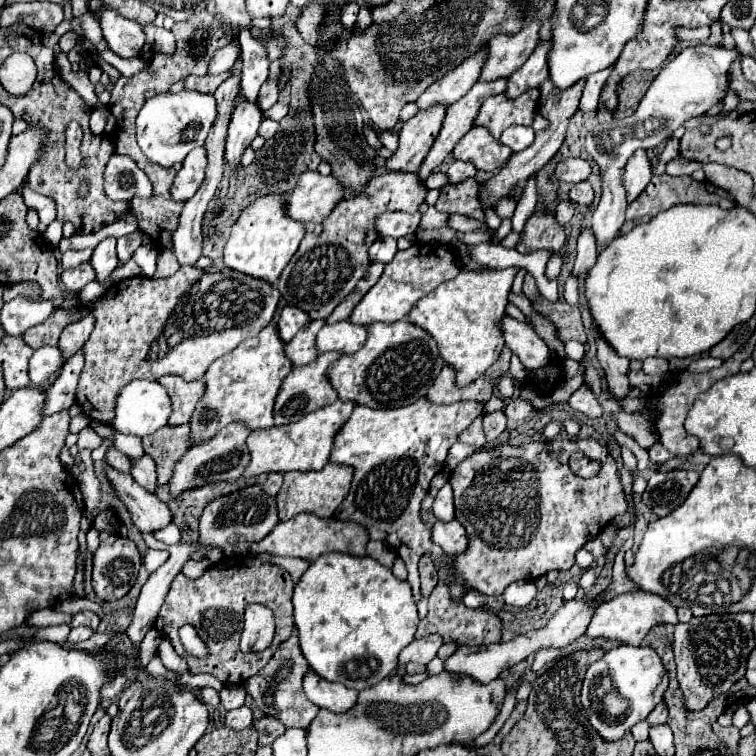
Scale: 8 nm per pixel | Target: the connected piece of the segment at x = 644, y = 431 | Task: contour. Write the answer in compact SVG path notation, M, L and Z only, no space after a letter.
M619 409L614 418L621 431L635 439L641 447L649 449L653 445L653 425L640 414L628 414Z

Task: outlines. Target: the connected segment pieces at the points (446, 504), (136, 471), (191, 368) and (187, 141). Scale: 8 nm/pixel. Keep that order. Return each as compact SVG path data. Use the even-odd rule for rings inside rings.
M445 483L439 489L439 493L435 495L433 515L439 521L451 521L451 519L455 519L455 515L453 515L453 491L451 491L451 485L449 483Z
M143 455L139 461L131 461L131 477L147 491L157 495L157 477L155 477L155 461L149 455Z
M181 267L173 277L167 277L167 279L131 277L131 279L117 281L117 283L113 283L95 303L91 303L89 307L79 309L79 313L73 313L73 315L71 315L71 313L63 313L61 309L57 309L57 311L53 311L53 315L51 315L45 323L27 329L27 331L23 333L23 341L25 341L29 347L33 347L33 349L39 349L39 347L43 347L43 345L57 345L59 333L61 333L61 329L63 329L65 325L69 325L69 323L73 323L73 321L85 317L87 313L91 313L91 315L95 317L95 329L93 329L91 337L89 337L87 343L85 343L85 369L83 369L83 373L81 373L81 377L79 377L77 395L75 395L75 397L77 397L77 405L83 409L83 413L85 413L89 419L93 419L93 421L97 421L97 423L103 423L103 425L111 425L113 411L115 411L115 395L119 395L119 391L121 391L127 383L131 383L131 381L135 381L135 379L157 381L159 377L169 375L169 373L171 373L171 375L181 375L181 377L187 379L187 381L203 379L203 373L207 371L207 367L209 367L217 357L223 357L223 355L231 353L243 339L255 337L255 335L271 321L271 317L273 317L273 313L275 313L275 307L277 307L277 301L279 301L279 291L277 291L277 287L273 287L271 283L263 283L263 279L251 279L251 275L243 275L243 273L239 273L239 271L231 271L229 267L223 267L223 269L211 269L211 267L209 267L209 269Z
M179 91L157 95L147 99L137 115L137 143L149 161L161 167L173 167L173 163L183 161L191 149L205 143L215 117L217 101L209 93Z

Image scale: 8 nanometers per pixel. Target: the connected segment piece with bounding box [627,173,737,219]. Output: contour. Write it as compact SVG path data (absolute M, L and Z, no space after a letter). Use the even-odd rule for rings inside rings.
M667 173L663 175L653 175L651 183L645 187L645 191L627 207L627 219L639 219L639 217L653 217L659 211L669 209L675 203L705 203L705 205L719 205L723 209L731 209L737 201L733 197L733 193L729 193L727 189L721 189L713 183L709 183L709 189L705 183L695 181L689 175L681 175L681 177L671 177Z

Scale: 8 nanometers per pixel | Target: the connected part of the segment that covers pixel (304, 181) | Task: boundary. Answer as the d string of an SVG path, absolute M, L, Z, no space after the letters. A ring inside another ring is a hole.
M305 171L299 175L297 187L287 197L287 213L297 221L321 223L343 199L343 193L345 187L333 175Z

